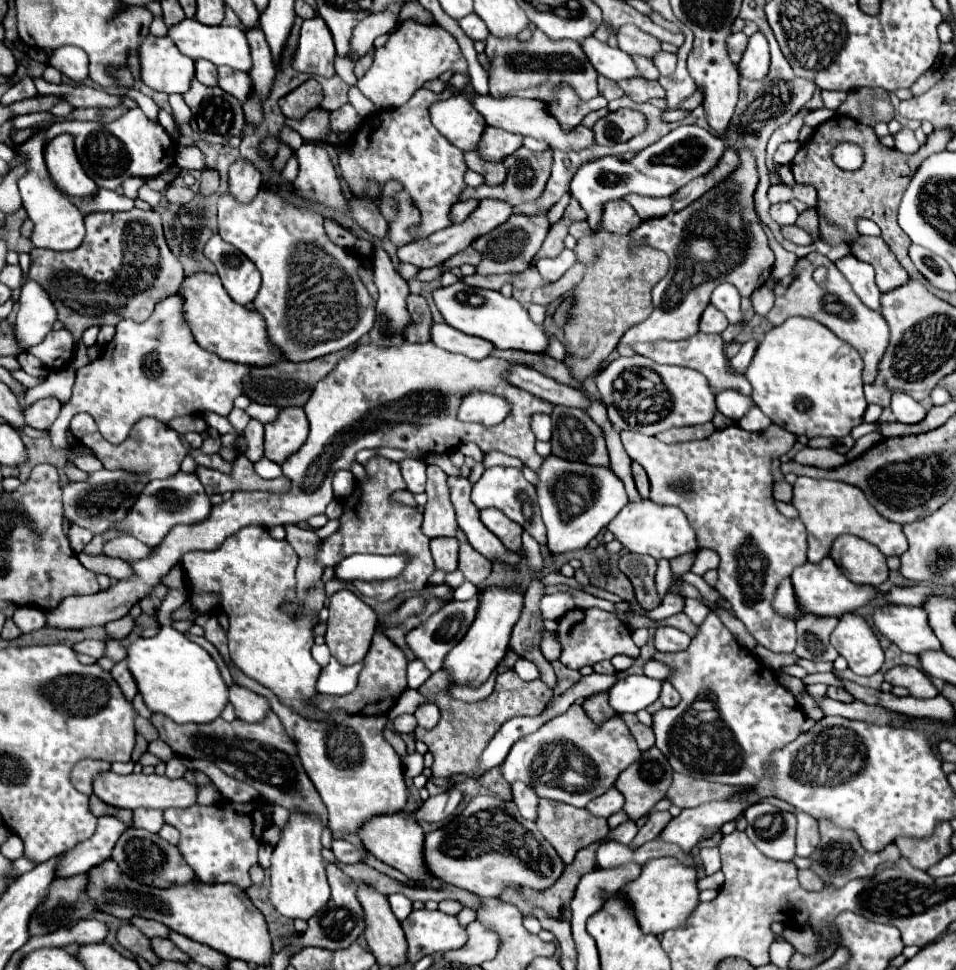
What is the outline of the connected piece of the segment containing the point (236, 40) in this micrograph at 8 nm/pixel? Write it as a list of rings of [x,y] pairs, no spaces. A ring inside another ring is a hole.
[[[184,19],[180,25],[176,25],[174,29],[170,29],[168,35],[170,35],[172,41],[178,45],[178,49],[180,49],[184,55],[188,55],[190,59],[208,59],[208,61],[212,61],[216,67],[226,65],[226,67],[232,67],[232,69],[244,71],[244,73],[248,73],[248,71],[252,69],[250,47],[248,47],[248,41],[246,41],[244,31],[238,29],[238,27],[224,27],[224,25],[208,27],[208,25],[202,25],[202,23],[198,23],[198,21]]]

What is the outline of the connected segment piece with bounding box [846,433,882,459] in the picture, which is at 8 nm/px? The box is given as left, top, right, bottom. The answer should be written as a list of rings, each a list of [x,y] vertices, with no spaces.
[[[870,433],[870,435],[864,435],[864,437],[860,437],[858,441],[856,441],[856,445],[854,445],[854,449],[846,455],[848,459],[854,459],[854,457],[860,457],[862,453],[866,453],[872,445],[876,445],[878,441],[880,441],[882,437],[878,435],[878,433]]]

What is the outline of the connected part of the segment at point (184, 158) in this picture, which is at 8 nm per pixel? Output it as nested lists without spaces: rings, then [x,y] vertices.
[[[178,147],[174,163],[182,171],[196,171],[204,167],[204,155],[196,147]]]

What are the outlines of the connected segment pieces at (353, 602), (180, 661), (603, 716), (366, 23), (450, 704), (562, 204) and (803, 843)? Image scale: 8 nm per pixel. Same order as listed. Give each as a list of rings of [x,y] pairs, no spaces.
[[[338,591],[330,597],[330,617],[328,617],[328,631],[326,631],[326,645],[330,647],[330,653],[342,663],[342,665],[354,665],[364,659],[368,653],[372,635],[378,629],[378,615],[372,607],[368,607],[360,597],[356,597],[352,591]]]
[[[168,589],[157,611],[160,631],[150,639],[138,637],[130,643],[130,647],[126,647],[126,663],[150,711],[166,713],[166,717],[176,723],[210,723],[220,717],[228,703],[228,685],[208,651],[172,627],[171,614],[186,600],[183,592]]]
[[[598,693],[598,695],[594,695],[592,699],[588,697],[588,699],[584,701],[584,711],[586,711],[586,715],[592,719],[594,725],[602,725],[604,721],[608,721],[610,717],[616,715],[616,711],[614,711],[614,709],[610,707],[610,703],[608,703],[606,693]]]
[[[390,3],[386,5],[380,13],[370,13],[366,19],[362,19],[352,33],[350,39],[350,47],[352,53],[348,55],[352,61],[362,59],[364,55],[374,51],[374,39],[386,33],[392,33],[394,27],[398,27],[400,19],[400,9],[404,7],[404,3]]]
[[[442,669],[432,673],[432,677],[422,685],[420,693],[432,699],[440,707],[440,723],[426,731],[426,729],[416,729],[414,735],[416,739],[424,741],[428,745],[428,751],[434,755],[432,763],[432,776],[448,779],[455,774],[470,774],[478,771],[476,759],[482,755],[486,749],[488,741],[494,737],[494,733],[502,727],[504,721],[516,717],[516,715],[538,715],[544,711],[544,707],[550,703],[550,687],[542,681],[520,681],[520,677],[510,669],[506,673],[500,673],[496,677],[496,687],[492,695],[480,703],[464,703],[464,701],[452,701],[452,697],[446,693],[446,687],[450,687],[448,673]]]
[[[566,193],[554,207],[552,207],[552,211],[550,211],[550,215],[548,215],[548,219],[550,219],[550,225],[552,223],[556,223],[562,215],[564,215],[564,209],[566,209],[566,205],[568,205],[568,201],[570,201],[570,193]]]
[[[796,813],[798,829],[796,829],[796,855],[810,857],[810,853],[818,845],[818,821],[810,819],[806,813]]]

